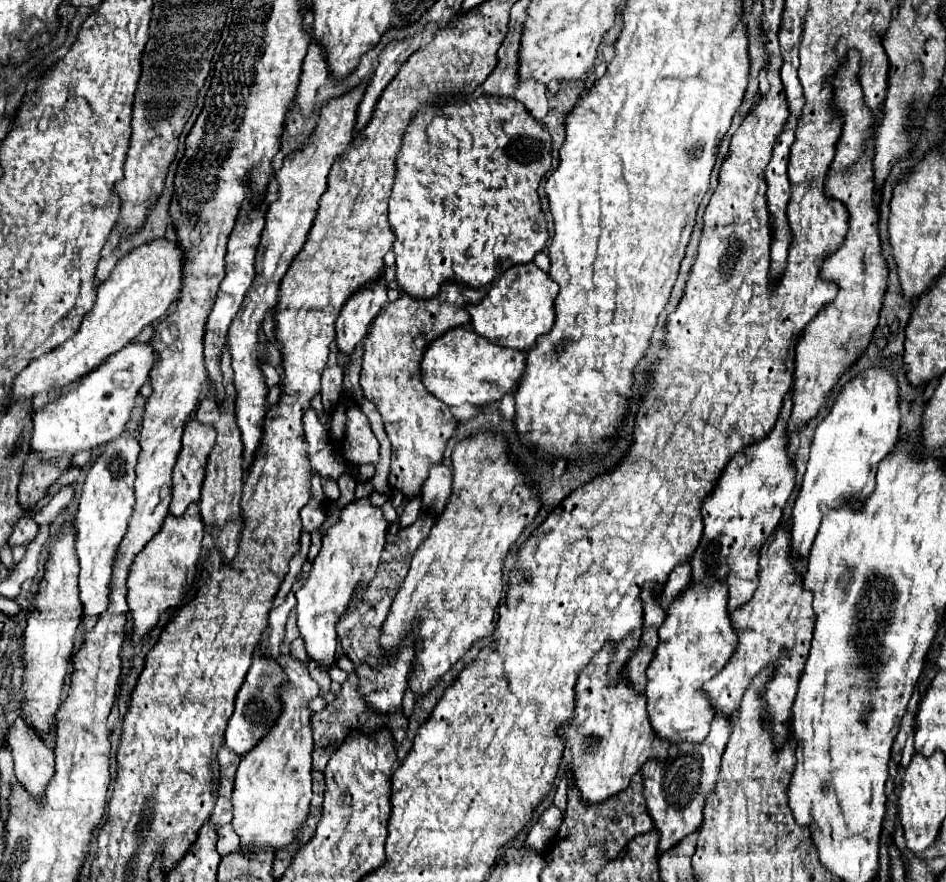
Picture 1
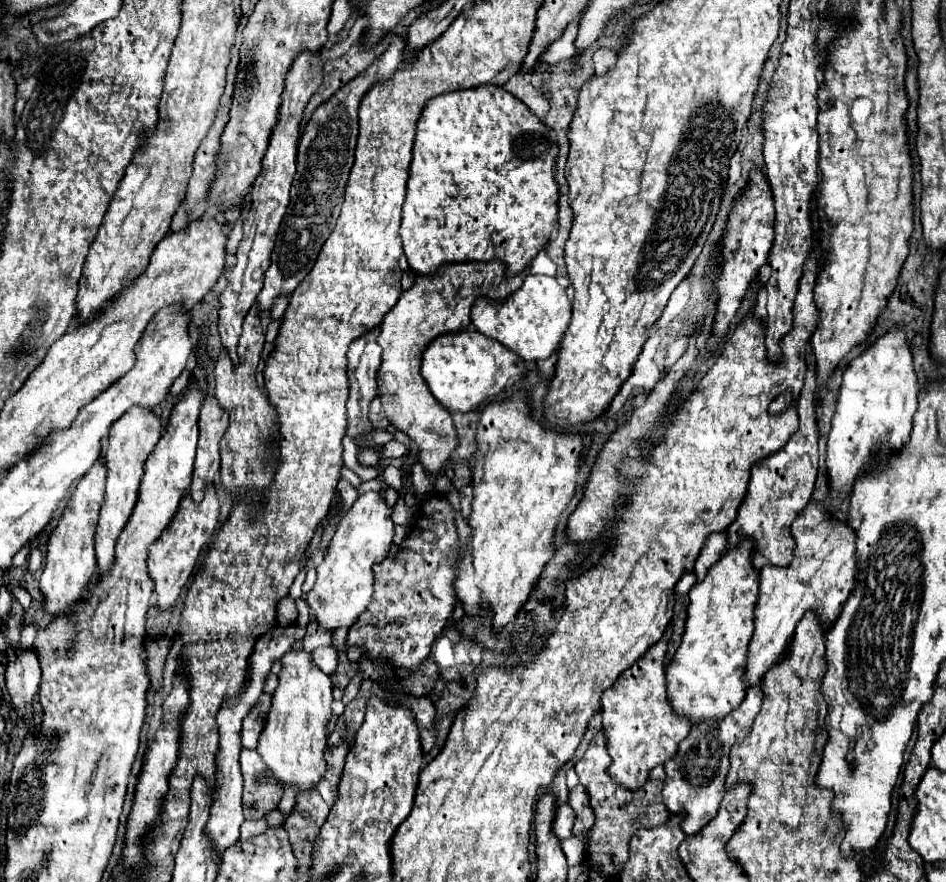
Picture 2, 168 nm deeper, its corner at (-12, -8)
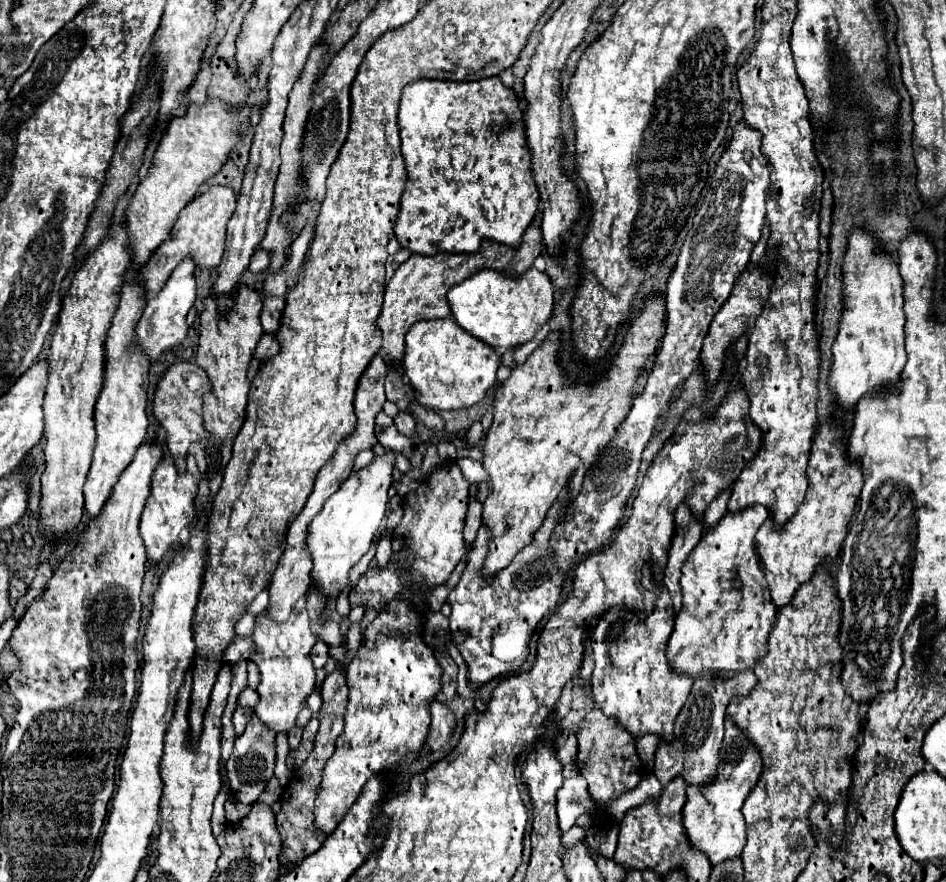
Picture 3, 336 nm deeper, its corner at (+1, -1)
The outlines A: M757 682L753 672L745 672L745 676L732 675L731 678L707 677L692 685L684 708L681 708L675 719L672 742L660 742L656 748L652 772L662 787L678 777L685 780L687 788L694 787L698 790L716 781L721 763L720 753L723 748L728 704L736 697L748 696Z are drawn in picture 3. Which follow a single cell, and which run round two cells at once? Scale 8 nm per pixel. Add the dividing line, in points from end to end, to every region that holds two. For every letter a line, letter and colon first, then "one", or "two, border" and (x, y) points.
A: one

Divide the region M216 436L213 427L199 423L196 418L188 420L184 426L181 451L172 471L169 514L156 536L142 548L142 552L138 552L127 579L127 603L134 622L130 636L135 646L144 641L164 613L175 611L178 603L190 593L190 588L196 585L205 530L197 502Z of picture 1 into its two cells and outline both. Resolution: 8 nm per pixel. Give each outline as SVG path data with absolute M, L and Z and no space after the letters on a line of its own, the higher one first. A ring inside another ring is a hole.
M196 418L186 422L182 436L182 447L172 471L172 500L169 505L169 515L182 517L191 504L199 502L204 478L206 478L207 459L214 449L216 430L211 426L199 423Z
M195 502L188 506L182 517L168 514L160 531L135 557L127 579L127 603L134 622L130 636L135 646L144 641L164 613L175 611L178 603L190 593L190 588L196 585L204 530L205 525Z

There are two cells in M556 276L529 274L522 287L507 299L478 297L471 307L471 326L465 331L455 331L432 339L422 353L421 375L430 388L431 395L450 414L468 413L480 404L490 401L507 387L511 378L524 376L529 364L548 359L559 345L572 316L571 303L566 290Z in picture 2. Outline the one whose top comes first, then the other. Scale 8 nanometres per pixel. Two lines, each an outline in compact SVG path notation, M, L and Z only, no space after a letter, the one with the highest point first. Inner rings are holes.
M529 274L522 287L507 299L478 297L471 307L471 326L502 343L528 364L548 359L559 345L572 316L566 290L556 276Z
M475 327L455 331L432 339L422 353L421 375L431 395L450 414L468 413L480 404L490 401L507 387L511 378L524 376L529 364L499 343L482 335Z

